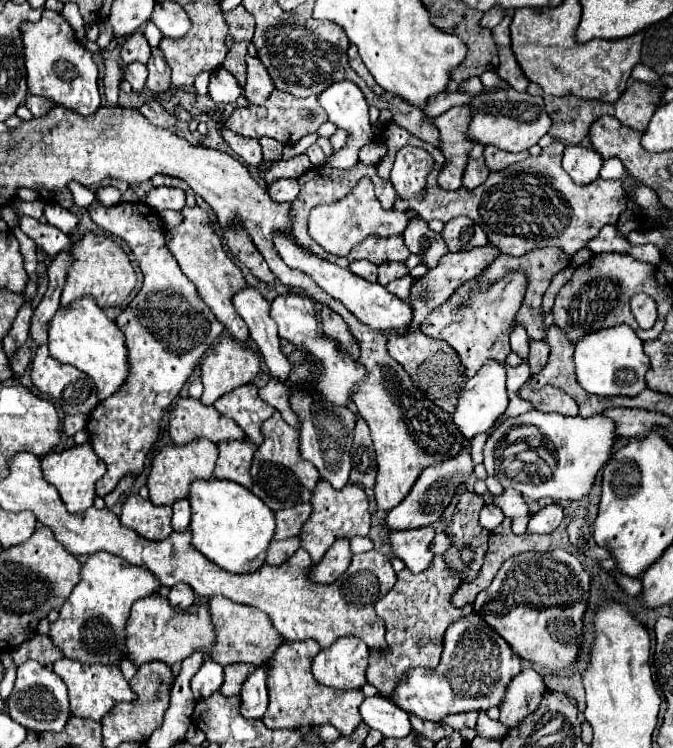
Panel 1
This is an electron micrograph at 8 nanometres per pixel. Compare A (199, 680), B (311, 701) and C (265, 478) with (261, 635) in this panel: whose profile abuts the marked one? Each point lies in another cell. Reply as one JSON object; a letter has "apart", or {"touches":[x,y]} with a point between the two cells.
{"A":{"touches":[215,662]},"B":{"touches":[272,653]},"C":"apart"}

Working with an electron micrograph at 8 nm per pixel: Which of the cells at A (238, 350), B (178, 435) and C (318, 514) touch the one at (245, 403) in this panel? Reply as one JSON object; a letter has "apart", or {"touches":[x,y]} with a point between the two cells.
{"A":{"touches":[230,391]},"B":{"touches":[231,419]},"C":"apart"}

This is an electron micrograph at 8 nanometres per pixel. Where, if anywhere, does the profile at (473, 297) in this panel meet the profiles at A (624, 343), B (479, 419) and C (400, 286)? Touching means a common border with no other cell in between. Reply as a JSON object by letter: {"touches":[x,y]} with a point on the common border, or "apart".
{"A":"apart","B":{"touches":[484,363]},"C":"apart"}

